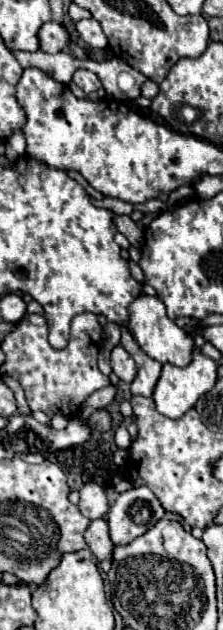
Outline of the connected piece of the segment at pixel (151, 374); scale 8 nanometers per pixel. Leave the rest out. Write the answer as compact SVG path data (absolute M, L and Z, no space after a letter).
M122 324L122 346L124 350L134 358L136 362L136 378L132 382L132 394L140 394L140 396L152 396L154 392L154 386L160 378L160 370L162 370L162 364L152 360L150 356L146 356L140 346L136 344L136 340L132 338L132 334L126 330L126 326Z

